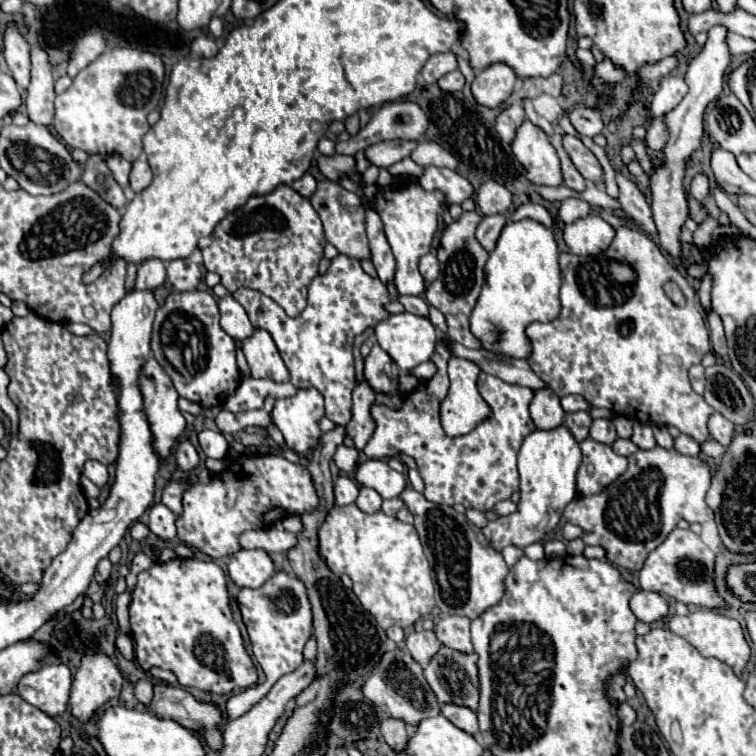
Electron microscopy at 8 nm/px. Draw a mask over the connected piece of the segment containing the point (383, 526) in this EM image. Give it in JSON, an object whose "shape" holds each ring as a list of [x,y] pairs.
{"shape":[[[335,505],[319,529],[319,553],[325,557],[329,569],[335,575],[347,573],[351,577],[353,593],[357,595],[361,605],[377,619],[377,623],[383,629],[387,629],[391,625],[409,629],[409,627],[413,627],[413,623],[417,619],[431,615],[431,611],[435,607],[431,569],[423,555],[423,547],[421,547],[421,541],[419,541],[413,525],[401,523],[397,517],[389,517],[383,511],[369,515],[369,513],[363,513],[357,505],[347,505],[347,507]]]}

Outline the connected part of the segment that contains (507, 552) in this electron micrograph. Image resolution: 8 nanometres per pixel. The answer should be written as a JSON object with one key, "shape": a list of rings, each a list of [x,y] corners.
{"shape":[[[509,545],[509,547],[503,549],[503,559],[505,559],[507,567],[513,567],[519,561],[519,557],[523,557],[523,551],[521,549],[517,549],[513,545]]]}

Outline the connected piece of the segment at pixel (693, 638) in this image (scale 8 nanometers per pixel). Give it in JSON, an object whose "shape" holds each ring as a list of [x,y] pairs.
{"shape":[[[699,609],[699,611],[693,611],[693,613],[685,615],[685,617],[675,615],[675,617],[669,619],[669,629],[675,635],[687,639],[703,657],[715,657],[721,663],[729,665],[737,677],[741,677],[741,673],[743,673],[743,669],[745,669],[745,665],[751,657],[751,649],[749,649],[749,643],[745,641],[745,635],[743,635],[743,629],[741,629],[739,621],[729,619],[729,617],[725,617],[717,611]]]}

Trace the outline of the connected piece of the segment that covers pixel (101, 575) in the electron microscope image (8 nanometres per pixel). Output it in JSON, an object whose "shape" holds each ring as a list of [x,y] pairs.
{"shape":[[[105,557],[99,561],[97,565],[97,571],[95,571],[95,581],[97,583],[105,583],[109,579],[109,573],[111,573],[111,561]]]}

